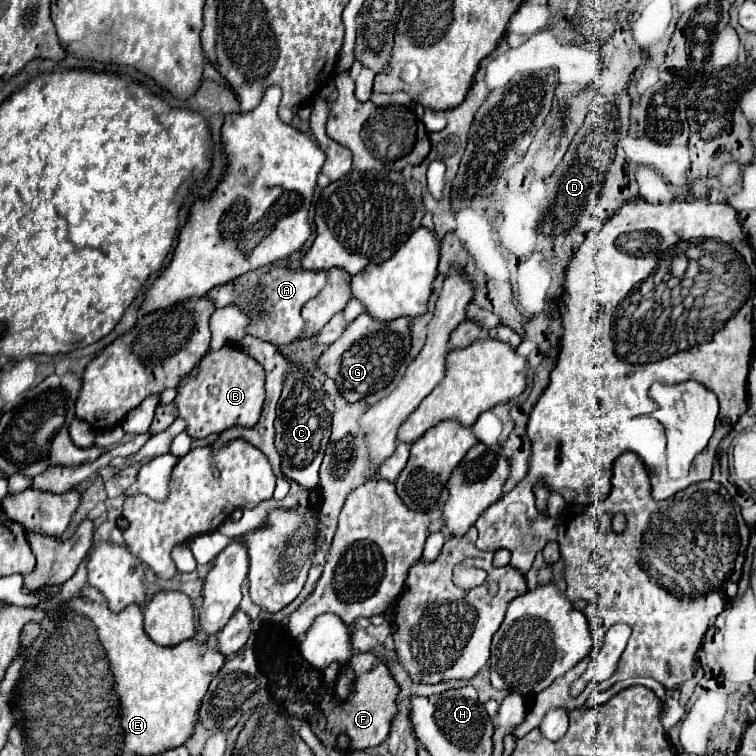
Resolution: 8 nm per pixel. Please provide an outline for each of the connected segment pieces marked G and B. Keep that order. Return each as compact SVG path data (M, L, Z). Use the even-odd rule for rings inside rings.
M362 312L354 322L346 326L342 336L328 346L328 350L318 358L316 368L320 368L328 378L336 382L342 394L348 394L348 402L362 400L376 390L386 388L410 350L410 318L396 318L392 322L376 322L368 312Z
M226 344L204 356L200 374L186 378L184 384L180 384L174 402L178 406L178 416L188 422L186 432L192 438L220 434L232 426L252 428L256 426L264 404L264 370L254 358L236 346Z

